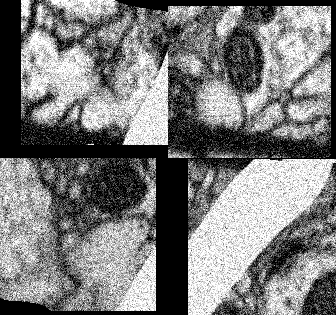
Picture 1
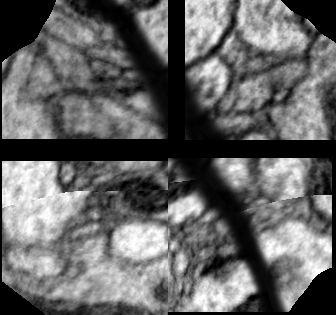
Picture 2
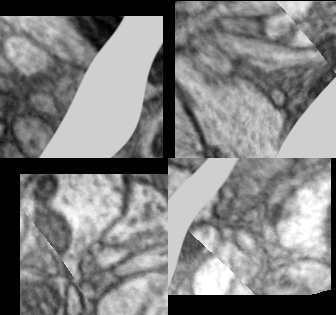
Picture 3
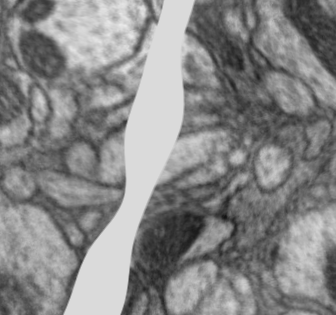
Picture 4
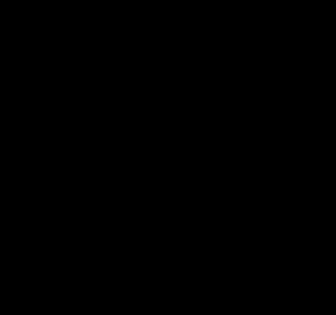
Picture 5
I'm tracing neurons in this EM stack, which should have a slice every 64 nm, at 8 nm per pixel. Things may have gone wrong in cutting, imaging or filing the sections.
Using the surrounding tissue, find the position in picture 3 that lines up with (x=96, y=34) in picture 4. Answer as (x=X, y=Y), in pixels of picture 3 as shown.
(x=89, y=201)

